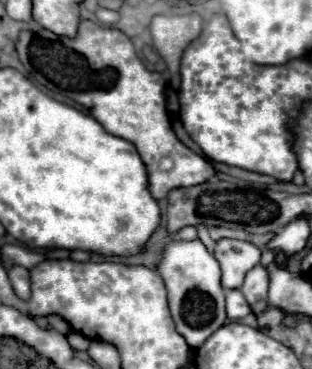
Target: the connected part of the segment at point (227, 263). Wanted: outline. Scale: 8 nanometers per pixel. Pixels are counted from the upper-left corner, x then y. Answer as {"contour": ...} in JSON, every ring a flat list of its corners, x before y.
{"contour":[[220,239,214,257,222,269,222,287,238,289,244,283,244,275,260,263,260,249,246,241]]}

